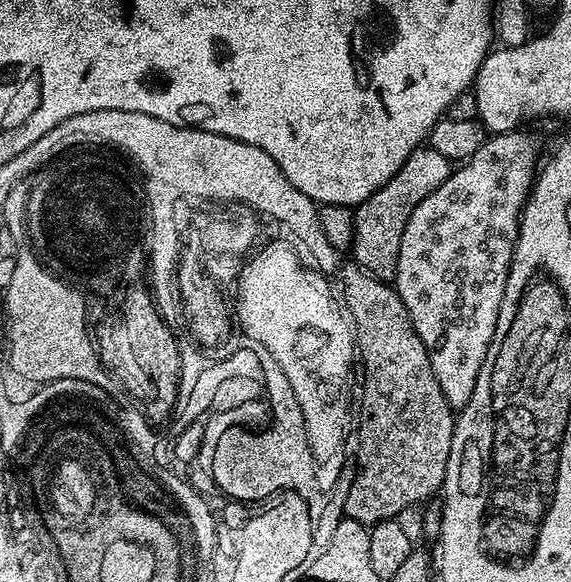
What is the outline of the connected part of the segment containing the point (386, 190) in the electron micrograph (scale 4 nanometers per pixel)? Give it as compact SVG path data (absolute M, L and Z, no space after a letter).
M421 146L414 149L410 158L402 162L402 170L390 178L370 198L366 198L354 208L354 242L350 249L351 259L359 268L364 268L371 276L389 282L396 279L396 263L398 250L402 246L402 230L406 230L406 222L410 214L446 178L450 178L454 171L453 161L442 158L438 150Z

